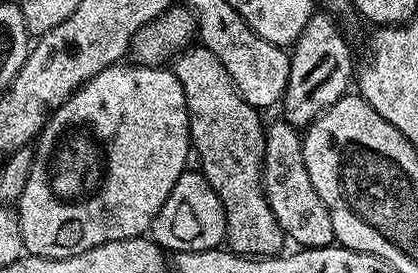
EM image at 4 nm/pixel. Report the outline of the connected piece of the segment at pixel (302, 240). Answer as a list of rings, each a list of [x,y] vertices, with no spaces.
[[[281,117],[265,127],[265,148],[261,158],[263,193],[286,240],[293,242],[294,239],[296,246],[301,249],[327,247],[334,242],[331,213],[327,213],[323,197],[319,197],[319,193],[315,193],[315,185],[311,185],[311,176],[303,161],[302,138],[302,132]]]

